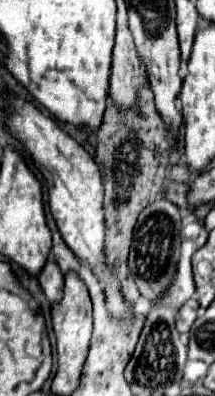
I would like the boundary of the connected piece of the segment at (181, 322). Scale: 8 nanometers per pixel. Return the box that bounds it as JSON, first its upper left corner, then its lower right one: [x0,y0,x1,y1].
[177,298,199,332]

